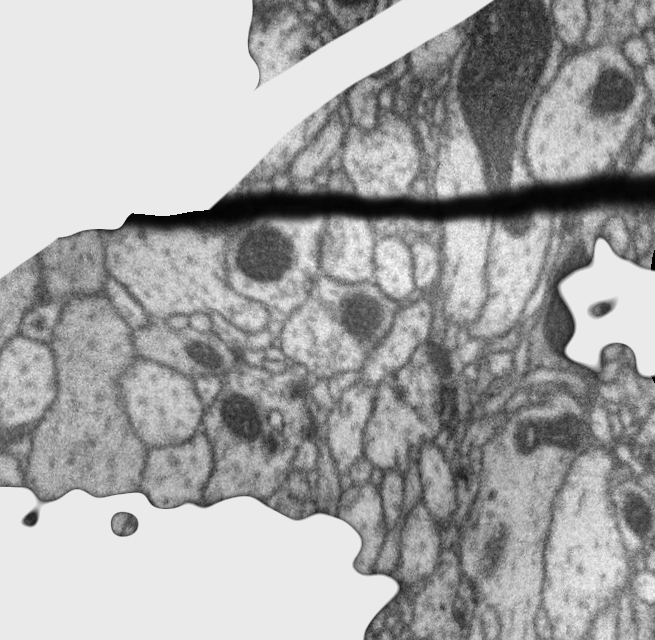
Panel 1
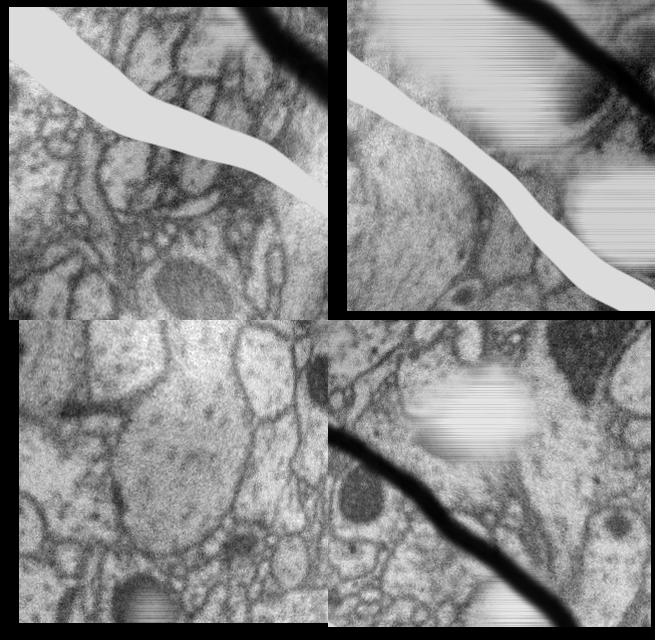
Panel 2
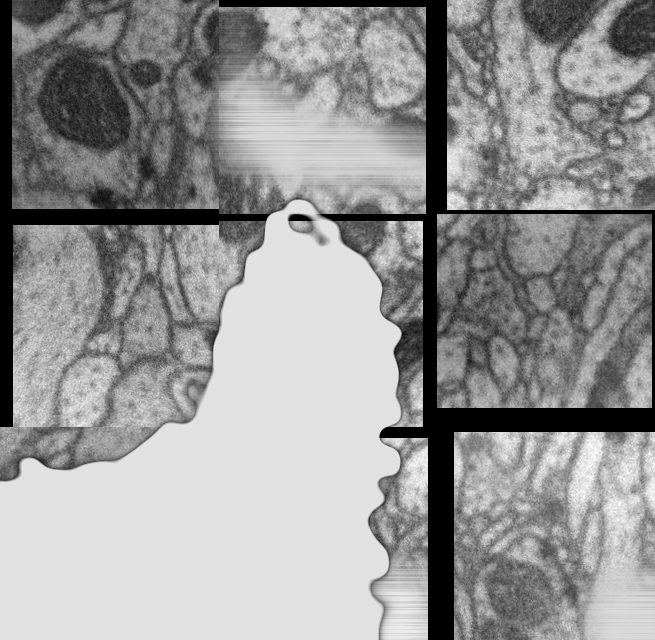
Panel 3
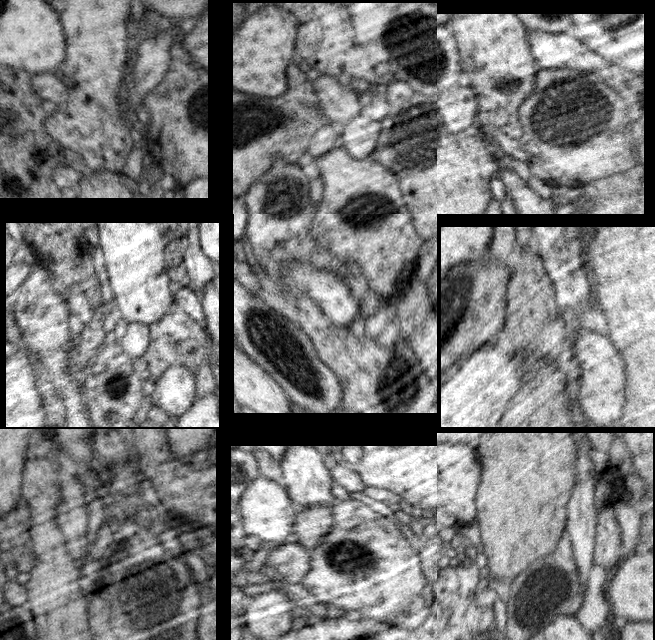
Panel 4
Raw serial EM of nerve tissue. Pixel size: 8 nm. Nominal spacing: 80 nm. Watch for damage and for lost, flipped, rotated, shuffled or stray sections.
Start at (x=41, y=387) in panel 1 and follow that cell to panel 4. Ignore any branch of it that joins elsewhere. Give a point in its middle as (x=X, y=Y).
(x=602, y=396)

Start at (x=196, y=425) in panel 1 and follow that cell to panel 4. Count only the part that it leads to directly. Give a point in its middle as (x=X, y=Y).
(x=472, y=403)

